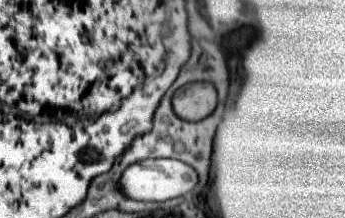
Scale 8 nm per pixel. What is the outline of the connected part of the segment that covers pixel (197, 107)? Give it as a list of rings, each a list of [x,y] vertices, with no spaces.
[[[197,81],[181,87],[173,97],[173,109],[185,121],[201,121],[213,113],[217,91],[209,81]]]

